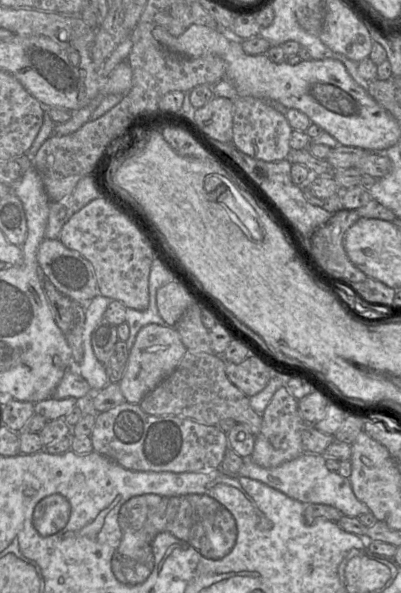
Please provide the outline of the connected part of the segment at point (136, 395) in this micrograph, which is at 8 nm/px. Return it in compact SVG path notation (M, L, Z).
M155 323L144 326L136 336L125 373L119 382L125 401L139 404L146 394L176 369L186 351L175 326L160 326Z

